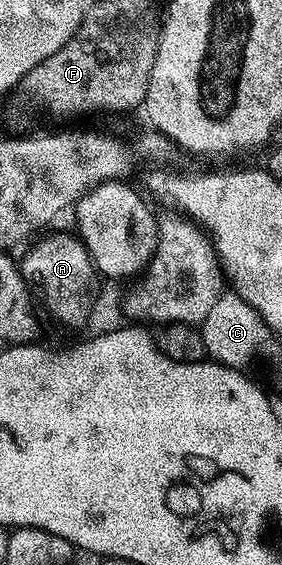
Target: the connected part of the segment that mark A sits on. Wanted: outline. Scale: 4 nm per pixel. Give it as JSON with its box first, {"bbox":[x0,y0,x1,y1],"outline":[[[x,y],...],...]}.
{"bbox":[21,235,101,327],"outline":[[[47,235],[36,238],[21,258],[24,279],[36,292],[43,294],[47,307],[69,327],[79,327],[91,315],[99,295],[101,276],[83,240],[71,235]]]}

